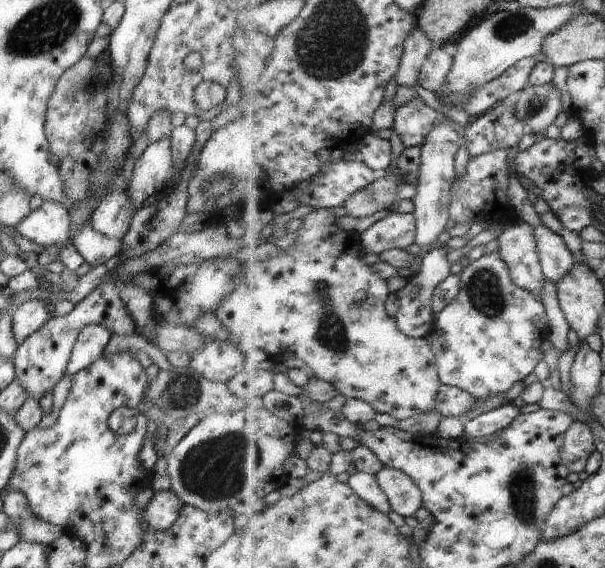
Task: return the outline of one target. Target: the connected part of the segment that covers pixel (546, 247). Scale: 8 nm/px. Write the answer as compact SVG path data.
M539 225L533 228L546 280L557 284L574 267L573 254L565 246L563 238L547 226Z

